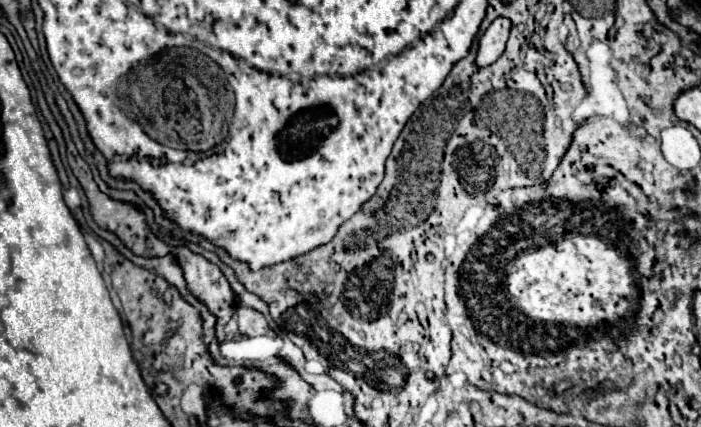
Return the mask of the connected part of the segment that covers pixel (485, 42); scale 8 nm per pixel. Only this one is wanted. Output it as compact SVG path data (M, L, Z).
M497 18L481 36L479 40L479 50L477 50L477 58L475 58L475 66L477 68L485 68L489 64L493 64L505 50L505 42L509 38L509 28L511 22L507 18Z

